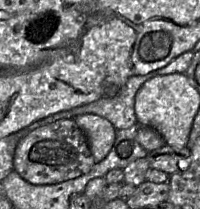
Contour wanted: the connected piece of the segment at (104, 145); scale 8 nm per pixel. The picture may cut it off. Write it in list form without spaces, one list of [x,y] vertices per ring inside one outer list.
[[[84,114],[74,118],[85,133],[96,163],[102,161],[112,149],[116,128],[105,118],[96,114]]]

